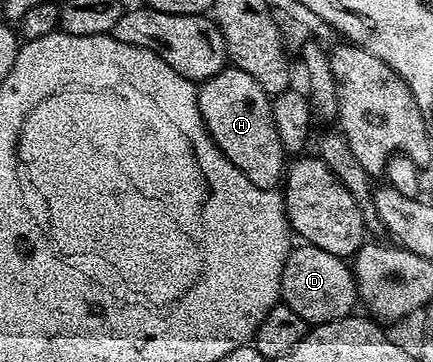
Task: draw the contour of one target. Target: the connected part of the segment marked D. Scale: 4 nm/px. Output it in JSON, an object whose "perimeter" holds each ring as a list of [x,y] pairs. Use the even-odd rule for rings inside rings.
{"perimeter":[[[297,244],[289,251],[283,264],[280,301],[301,316],[310,327],[321,326],[325,322],[348,318],[354,313],[353,305],[359,302],[357,279],[346,259],[331,256],[331,252],[323,252],[323,248]]]}

